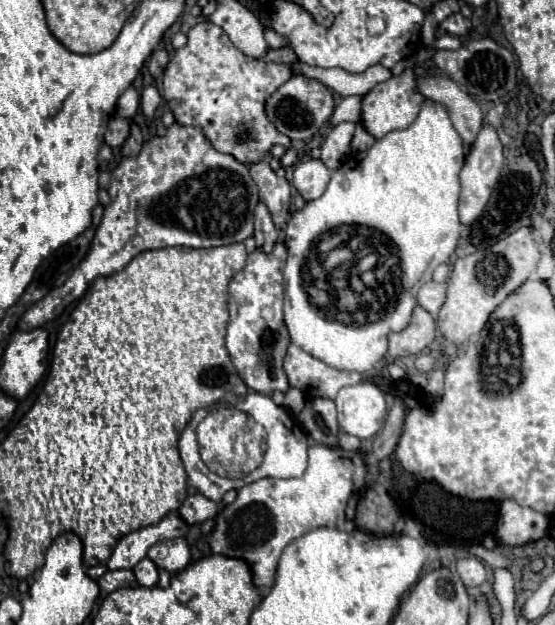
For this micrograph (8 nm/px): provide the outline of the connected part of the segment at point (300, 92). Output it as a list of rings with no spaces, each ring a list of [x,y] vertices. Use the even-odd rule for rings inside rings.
[[[293,74],[283,86],[279,86],[265,102],[265,114],[267,118],[275,124],[275,128],[279,132],[283,132],[285,136],[289,136],[291,140],[311,140],[321,124],[333,114],[333,96],[331,90],[327,90],[325,86],[321,86],[321,82],[313,82],[311,78],[305,78],[303,74]],[[319,94],[321,102],[319,104],[311,104],[311,96]]]

